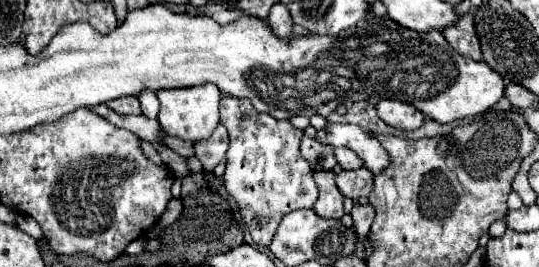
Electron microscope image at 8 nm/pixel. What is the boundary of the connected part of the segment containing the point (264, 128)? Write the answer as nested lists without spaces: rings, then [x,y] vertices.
[[[225,97],[221,99],[221,123],[227,127],[231,145],[227,151],[227,169],[223,175],[227,193],[237,201],[241,207],[243,223],[247,225],[253,241],[261,247],[267,247],[283,219],[283,215],[295,209],[311,209],[317,199],[317,185],[313,181],[313,171],[309,161],[305,161],[299,153],[299,143],[303,139],[303,131],[295,129],[291,121],[279,121],[267,113],[255,111],[251,101]]]

